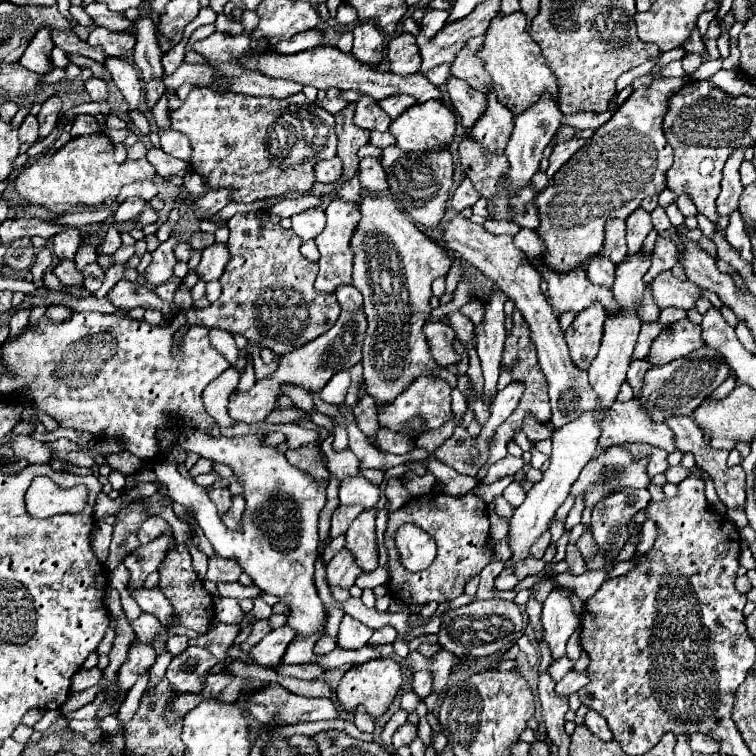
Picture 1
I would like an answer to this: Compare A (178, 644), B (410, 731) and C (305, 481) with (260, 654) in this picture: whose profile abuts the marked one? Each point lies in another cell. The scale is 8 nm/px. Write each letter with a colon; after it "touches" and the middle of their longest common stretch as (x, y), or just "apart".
A: apart
B: apart
C: touches (293, 629)

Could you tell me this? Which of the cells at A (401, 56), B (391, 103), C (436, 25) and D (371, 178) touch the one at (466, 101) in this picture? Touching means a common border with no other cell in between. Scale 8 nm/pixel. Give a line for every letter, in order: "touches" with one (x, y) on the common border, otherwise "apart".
A: apart
B: apart
C: apart
D: apart

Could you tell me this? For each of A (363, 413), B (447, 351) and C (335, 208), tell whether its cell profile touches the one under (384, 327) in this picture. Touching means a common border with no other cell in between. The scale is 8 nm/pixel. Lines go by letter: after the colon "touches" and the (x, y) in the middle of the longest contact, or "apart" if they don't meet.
A: touches (372, 398)
B: touches (429, 344)
C: touches (351, 246)

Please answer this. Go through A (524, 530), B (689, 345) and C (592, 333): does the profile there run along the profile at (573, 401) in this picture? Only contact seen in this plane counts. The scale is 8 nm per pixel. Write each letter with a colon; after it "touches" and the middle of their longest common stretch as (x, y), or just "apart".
A: touches (575, 418)
B: apart
C: touches (569, 354)

